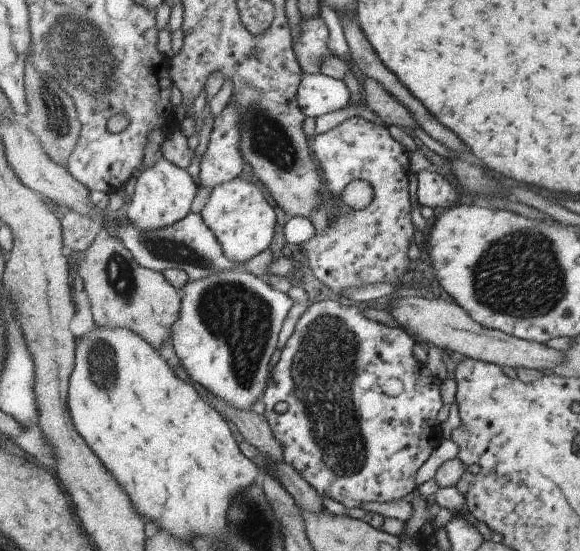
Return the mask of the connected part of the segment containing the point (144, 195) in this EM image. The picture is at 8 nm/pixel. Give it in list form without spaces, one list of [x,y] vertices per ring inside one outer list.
[[[162,159],[150,169],[144,167],[127,211],[129,220],[142,233],[171,227],[191,215],[192,204],[198,196],[198,188],[199,185],[192,178],[192,174],[172,161]]]

